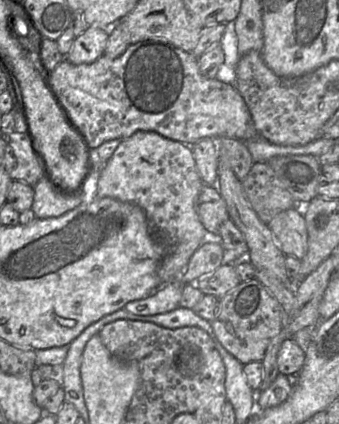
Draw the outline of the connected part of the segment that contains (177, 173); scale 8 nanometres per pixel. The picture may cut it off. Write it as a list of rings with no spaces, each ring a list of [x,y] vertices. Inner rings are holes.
[[[137,131],[123,139],[101,172],[97,197],[111,197],[137,205],[144,211],[152,236],[163,248],[163,258],[158,269],[161,286],[168,282],[181,281],[191,256],[209,238],[196,211],[196,202],[203,185],[192,149],[151,131]]]

